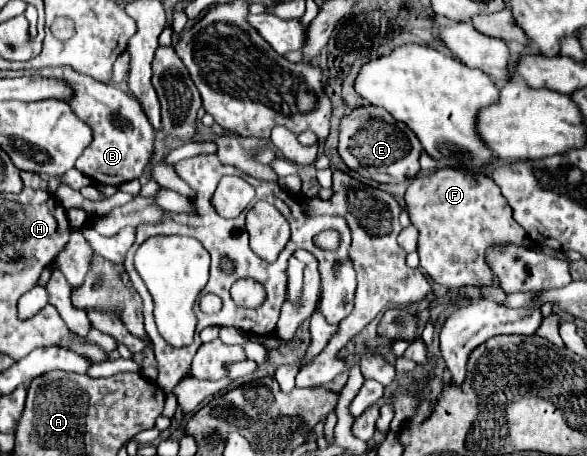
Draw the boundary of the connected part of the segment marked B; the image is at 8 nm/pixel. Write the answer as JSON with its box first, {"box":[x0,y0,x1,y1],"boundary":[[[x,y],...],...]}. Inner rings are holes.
{"box":[31,67,153,187],"boundary":[[[47,67],[39,71],[31,71],[31,73],[65,81],[73,89],[71,99],[67,101],[69,107],[93,131],[93,141],[77,159],[75,169],[79,169],[83,175],[87,175],[95,183],[115,185],[115,187],[125,181],[141,177],[153,151],[153,127],[147,121],[135,97],[131,97],[129,93],[109,83],[99,83],[93,77],[81,75],[73,71],[71,67]]]}

